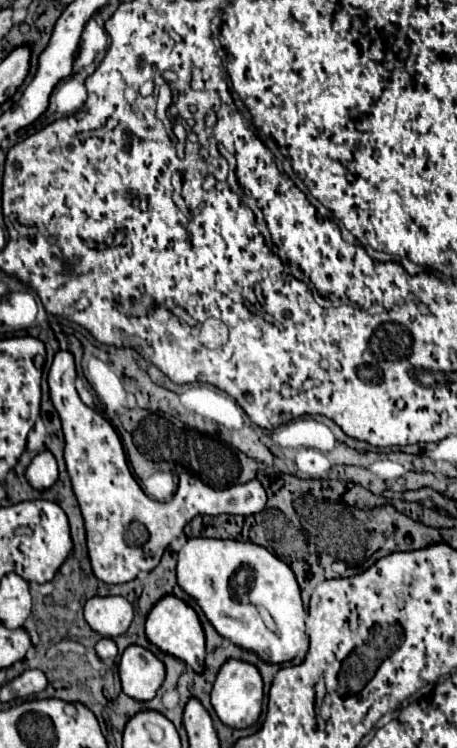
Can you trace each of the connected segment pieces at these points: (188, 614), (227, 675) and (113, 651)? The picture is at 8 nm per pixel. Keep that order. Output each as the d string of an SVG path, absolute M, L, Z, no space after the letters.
M164 596L150 612L146 620L146 638L162 652L182 660L196 674L204 672L204 632L198 614L176 596Z
M228 660L220 668L214 682L214 690L212 690L212 708L224 726L228 728L254 726L262 714L262 698L264 698L262 678L252 664L242 660Z
M102 638L102 640L98 640L98 644L96 644L96 654L98 654L98 658L100 658L102 662L108 662L110 656L118 656L118 648L116 648L114 640Z

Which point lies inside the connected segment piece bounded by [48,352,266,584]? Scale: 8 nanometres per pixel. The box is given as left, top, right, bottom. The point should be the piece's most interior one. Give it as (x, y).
(128, 532)

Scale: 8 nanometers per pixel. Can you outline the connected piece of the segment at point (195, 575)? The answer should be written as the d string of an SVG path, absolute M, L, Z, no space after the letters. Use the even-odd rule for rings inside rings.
M190 538L178 554L176 574L178 574L178 586L196 600L196 604L202 608L214 630L234 646L258 654L268 664L292 662L306 650L306 632L304 632L306 610L302 606L298 582L290 566L272 556L266 548L256 546L252 542ZM264 614L270 616L272 624L262 624Z

